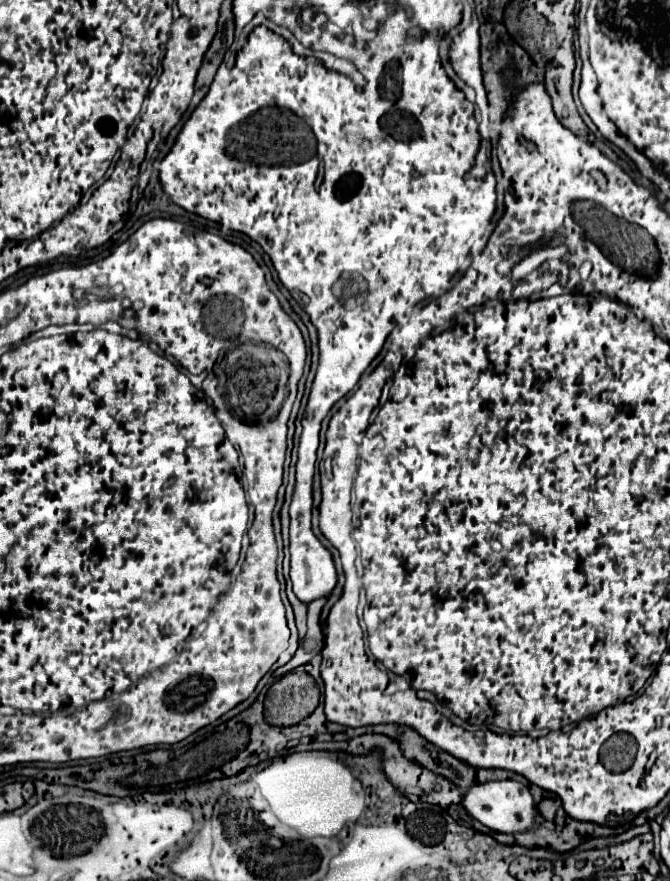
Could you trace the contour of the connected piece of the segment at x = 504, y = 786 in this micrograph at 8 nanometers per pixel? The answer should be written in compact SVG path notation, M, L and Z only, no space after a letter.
M503 780L503 782L487 782L487 784L477 784L467 790L463 798L463 806L467 812L477 818L483 826L495 830L495 832L521 832L525 828L533 826L533 818L537 814L535 802L521 782L515 780Z

